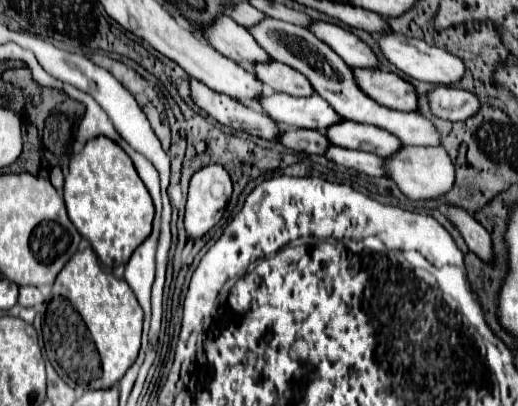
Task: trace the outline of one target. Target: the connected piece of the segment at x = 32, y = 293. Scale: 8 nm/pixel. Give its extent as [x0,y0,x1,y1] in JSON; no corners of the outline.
[19,287,43,307]

